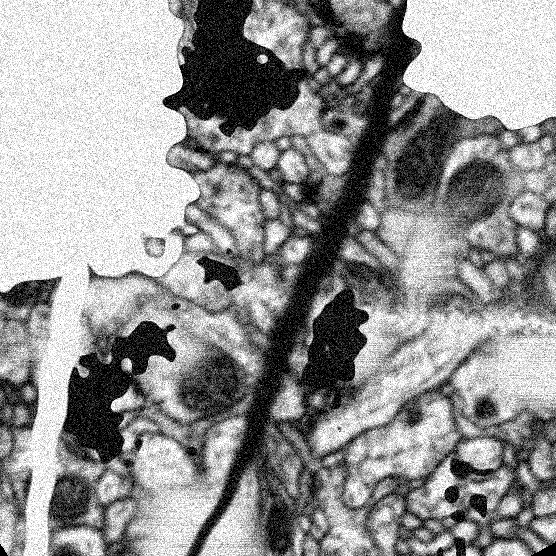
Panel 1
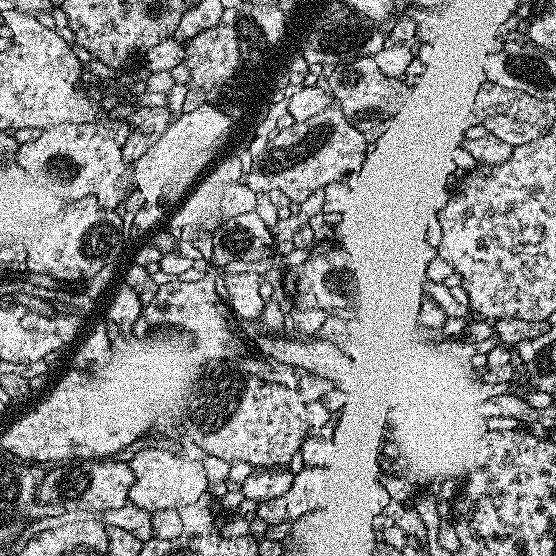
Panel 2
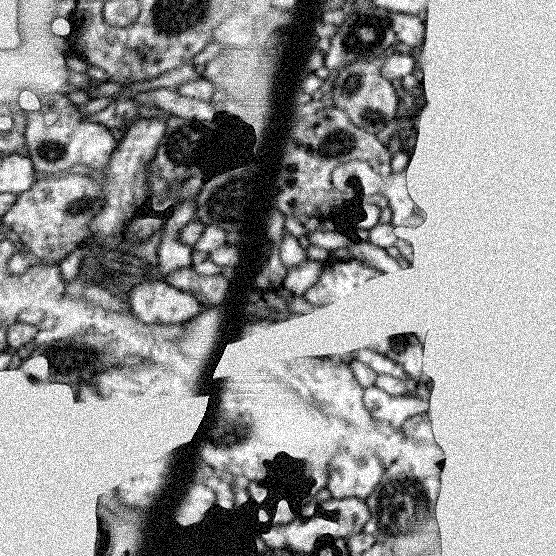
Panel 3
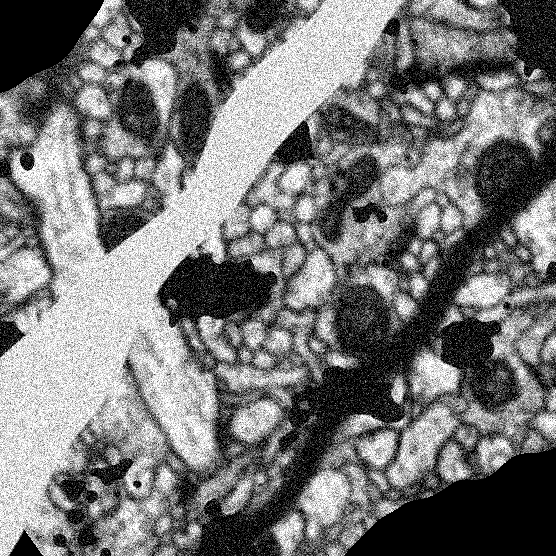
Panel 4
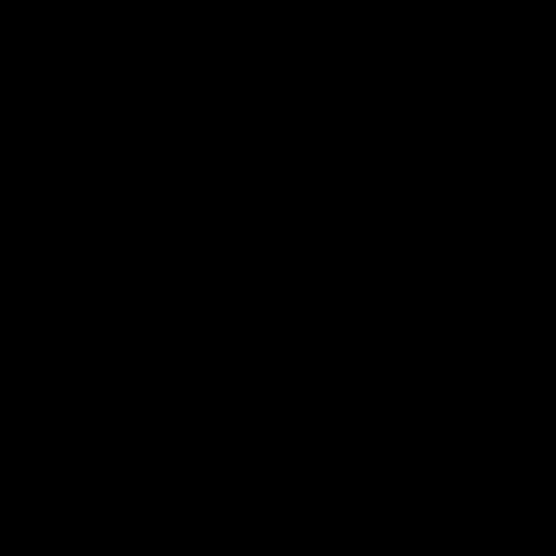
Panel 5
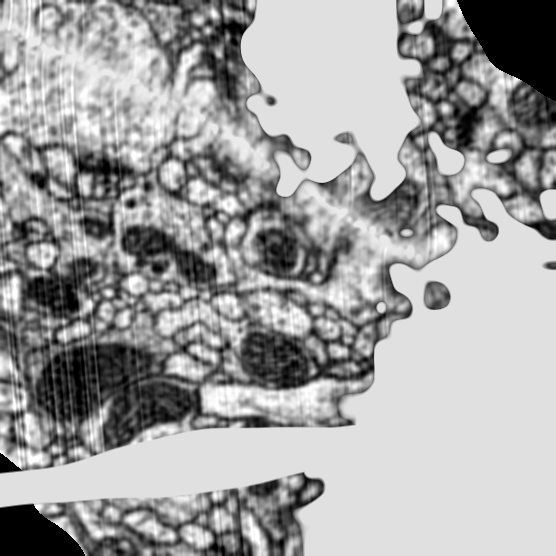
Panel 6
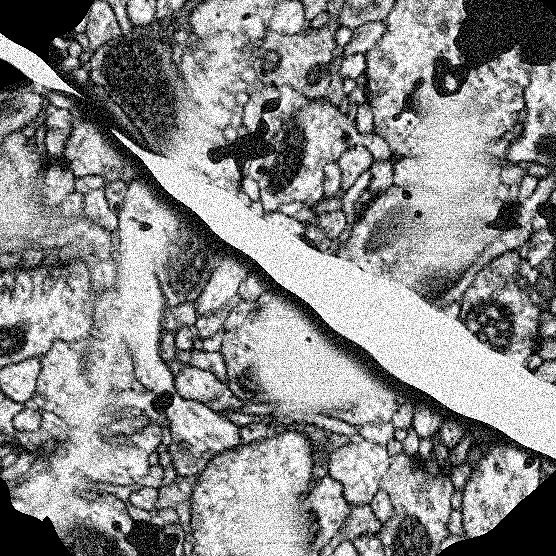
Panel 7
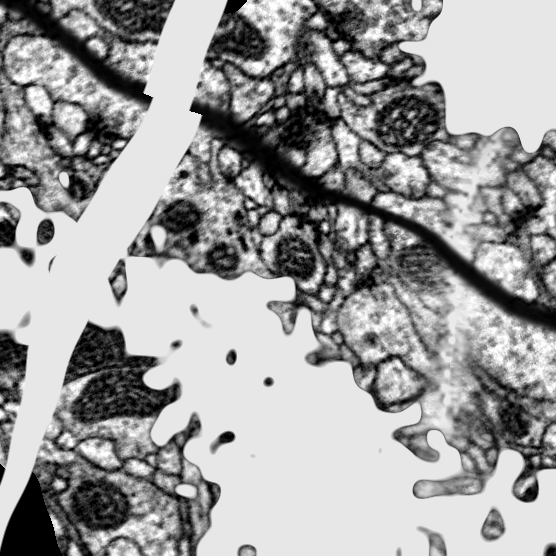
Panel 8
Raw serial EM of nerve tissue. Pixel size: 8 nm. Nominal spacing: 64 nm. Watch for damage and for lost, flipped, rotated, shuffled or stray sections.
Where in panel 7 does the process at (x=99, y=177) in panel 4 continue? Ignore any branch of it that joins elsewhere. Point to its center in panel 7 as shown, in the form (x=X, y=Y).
(x=74, y=203)

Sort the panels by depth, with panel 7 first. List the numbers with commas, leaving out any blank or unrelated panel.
7, 2, 6, 8, 3, 1, 4

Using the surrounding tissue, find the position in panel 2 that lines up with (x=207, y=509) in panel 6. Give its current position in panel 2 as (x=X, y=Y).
(x=179, y=82)

